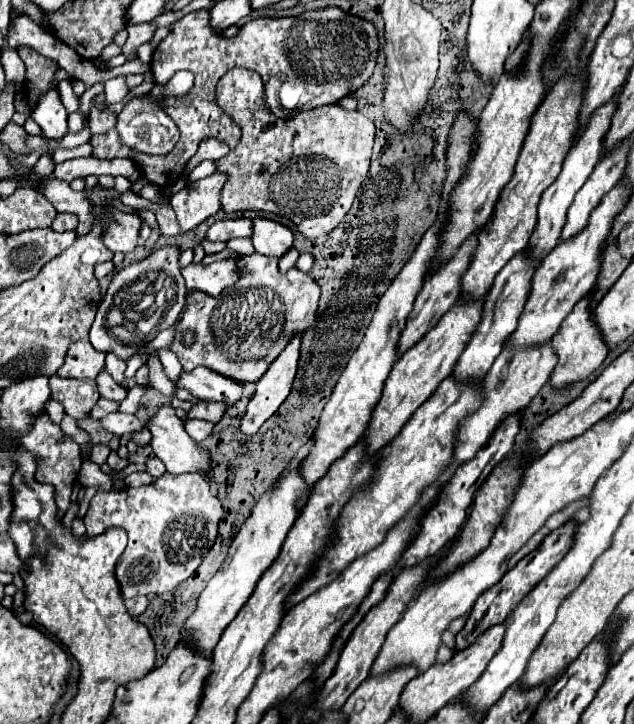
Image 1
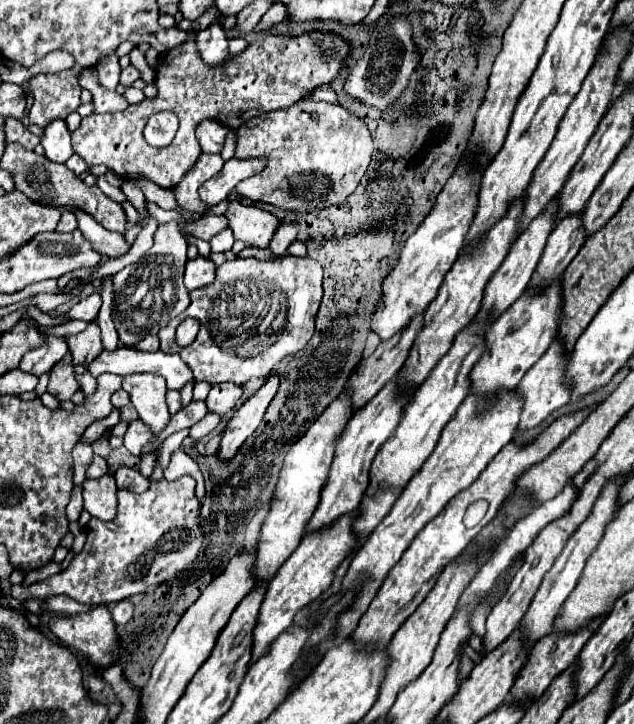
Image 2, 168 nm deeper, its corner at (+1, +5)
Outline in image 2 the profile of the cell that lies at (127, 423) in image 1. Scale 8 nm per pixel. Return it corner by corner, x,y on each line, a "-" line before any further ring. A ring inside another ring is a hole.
140,419
128,421
128,429
126,429
126,435
124,435
124,445
130,453
140,457
142,449
148,445
150,437
152,437
152,433
148,431
148,427

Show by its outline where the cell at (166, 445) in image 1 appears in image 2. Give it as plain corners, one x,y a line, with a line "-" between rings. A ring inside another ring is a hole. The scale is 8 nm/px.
134,373
124,377
122,389
130,395
132,405
136,407
140,419
150,427
152,439
150,447
156,445
158,435
170,423
170,413
166,405
166,383
164,377
152,373

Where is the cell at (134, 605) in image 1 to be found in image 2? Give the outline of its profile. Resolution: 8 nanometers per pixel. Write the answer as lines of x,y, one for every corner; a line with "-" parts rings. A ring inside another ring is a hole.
128,599
118,601
118,603
114,605
114,609
112,609
112,619
114,619
114,623
116,623
116,625
128,623
130,617
132,617
132,613
134,613
134,607
136,607
136,605
134,605
132,601
128,601

